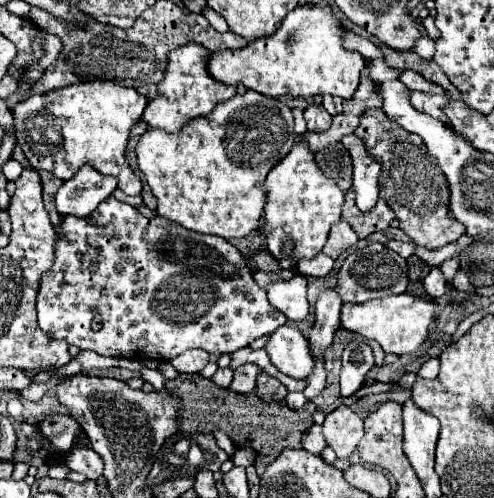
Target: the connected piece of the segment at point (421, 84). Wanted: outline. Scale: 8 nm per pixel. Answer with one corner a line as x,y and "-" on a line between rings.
406,70
404,74
400,74
400,82
408,88
408,90
420,90
426,94
442,94
442,88
436,88
432,82
426,82
424,78
420,78
420,74
416,74
414,70

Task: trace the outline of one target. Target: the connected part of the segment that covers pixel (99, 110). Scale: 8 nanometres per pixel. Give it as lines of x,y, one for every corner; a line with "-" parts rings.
78,82
44,94
34,94
18,102
12,110
16,142
22,146
26,160
36,170
50,170
60,180
70,180
84,164
90,164
104,176
118,178
124,194
142,192
140,178
124,158
124,146
132,124
142,116
148,98
120,82

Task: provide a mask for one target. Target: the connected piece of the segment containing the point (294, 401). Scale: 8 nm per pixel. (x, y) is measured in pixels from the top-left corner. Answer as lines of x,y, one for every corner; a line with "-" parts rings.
288,392
285,403
289,408
300,409
308,400
304,396
303,392

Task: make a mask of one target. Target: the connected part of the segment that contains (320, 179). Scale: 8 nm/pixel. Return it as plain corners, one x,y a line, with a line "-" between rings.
304,140
294,142
290,154
286,154
286,158
282,158
282,162
270,170
264,186
268,190
264,236
270,254
278,260
288,258
298,262
302,258
314,258
318,252
322,252
330,226
340,220
344,192
332,178
322,174

